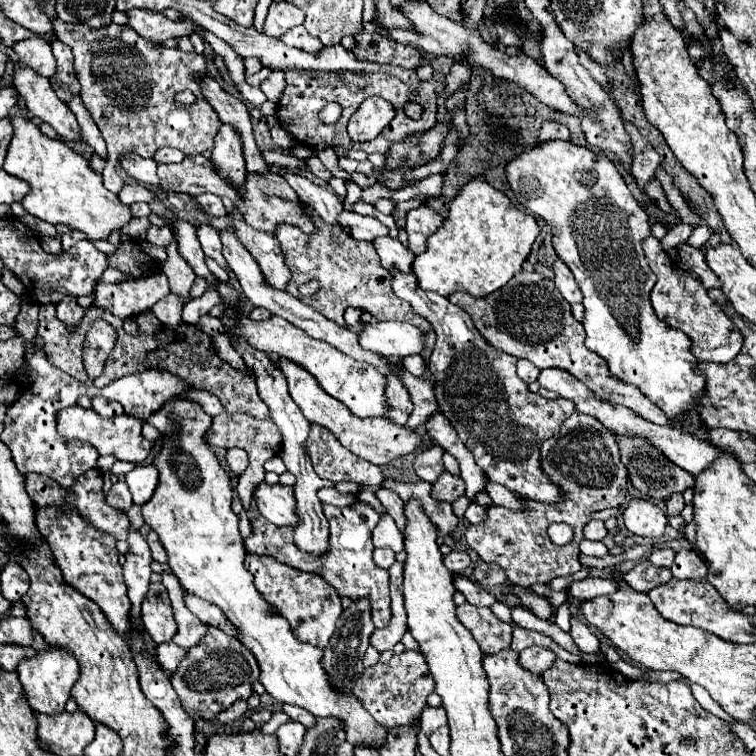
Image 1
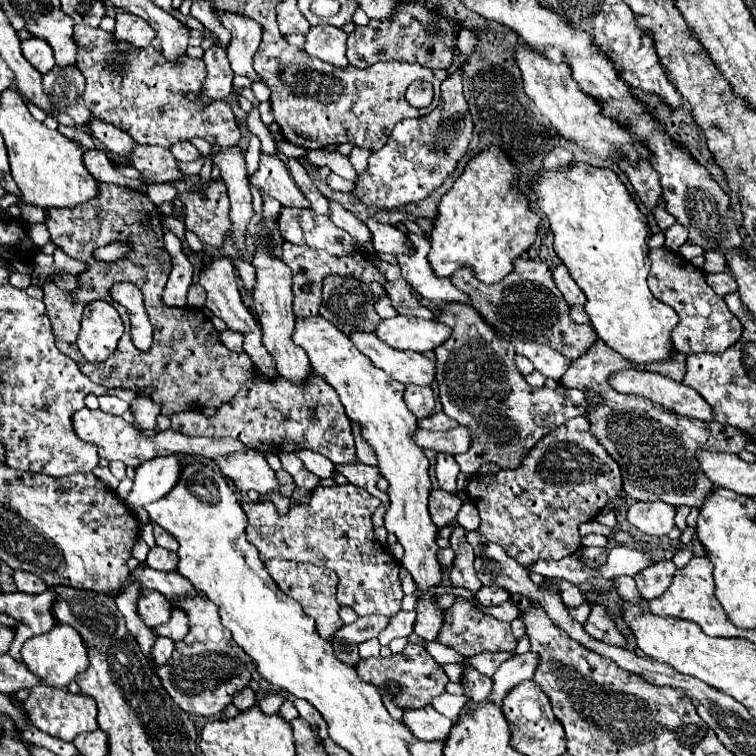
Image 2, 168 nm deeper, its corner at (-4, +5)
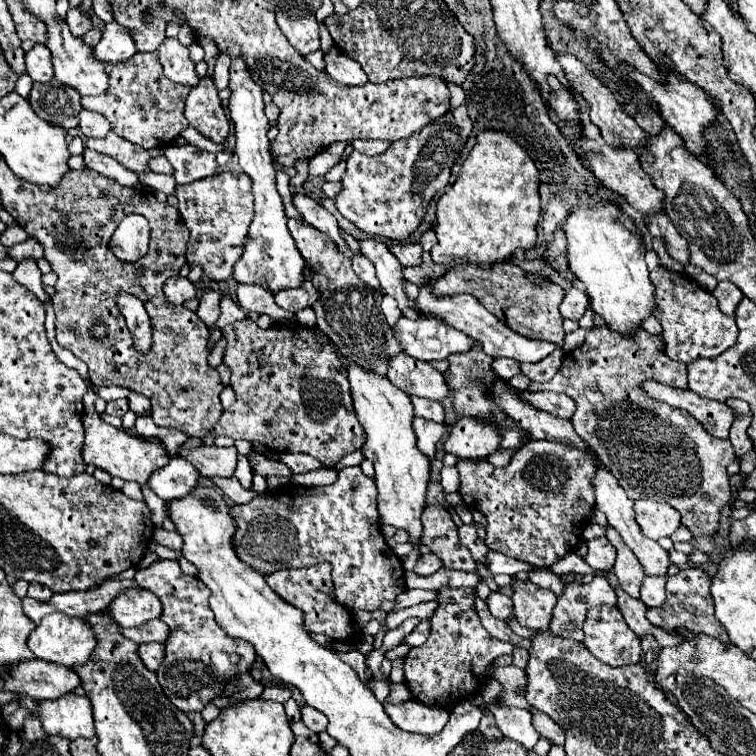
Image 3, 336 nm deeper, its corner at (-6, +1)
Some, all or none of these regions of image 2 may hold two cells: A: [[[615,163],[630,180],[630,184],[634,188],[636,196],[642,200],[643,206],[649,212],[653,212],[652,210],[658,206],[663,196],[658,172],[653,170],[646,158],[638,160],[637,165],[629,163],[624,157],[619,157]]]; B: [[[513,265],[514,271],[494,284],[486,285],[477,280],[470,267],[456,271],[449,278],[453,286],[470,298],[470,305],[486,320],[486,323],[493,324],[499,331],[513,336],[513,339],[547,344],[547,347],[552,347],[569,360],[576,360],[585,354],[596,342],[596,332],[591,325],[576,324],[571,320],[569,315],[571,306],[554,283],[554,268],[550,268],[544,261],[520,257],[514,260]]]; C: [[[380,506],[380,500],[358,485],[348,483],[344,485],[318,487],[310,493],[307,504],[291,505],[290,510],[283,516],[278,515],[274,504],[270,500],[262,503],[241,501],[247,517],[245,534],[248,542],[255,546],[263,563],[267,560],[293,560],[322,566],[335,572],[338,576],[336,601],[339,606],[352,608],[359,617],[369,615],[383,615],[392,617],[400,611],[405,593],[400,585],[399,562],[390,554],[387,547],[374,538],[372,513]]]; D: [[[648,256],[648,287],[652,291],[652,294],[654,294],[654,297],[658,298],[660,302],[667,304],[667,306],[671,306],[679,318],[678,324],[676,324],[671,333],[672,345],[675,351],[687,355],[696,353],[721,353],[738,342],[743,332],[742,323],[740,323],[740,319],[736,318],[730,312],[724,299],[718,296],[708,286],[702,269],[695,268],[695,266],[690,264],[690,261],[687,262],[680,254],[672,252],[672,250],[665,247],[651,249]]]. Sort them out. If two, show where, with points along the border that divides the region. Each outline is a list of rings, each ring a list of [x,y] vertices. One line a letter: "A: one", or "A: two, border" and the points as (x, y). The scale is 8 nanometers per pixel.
A: one
B: one
C: one
D: one

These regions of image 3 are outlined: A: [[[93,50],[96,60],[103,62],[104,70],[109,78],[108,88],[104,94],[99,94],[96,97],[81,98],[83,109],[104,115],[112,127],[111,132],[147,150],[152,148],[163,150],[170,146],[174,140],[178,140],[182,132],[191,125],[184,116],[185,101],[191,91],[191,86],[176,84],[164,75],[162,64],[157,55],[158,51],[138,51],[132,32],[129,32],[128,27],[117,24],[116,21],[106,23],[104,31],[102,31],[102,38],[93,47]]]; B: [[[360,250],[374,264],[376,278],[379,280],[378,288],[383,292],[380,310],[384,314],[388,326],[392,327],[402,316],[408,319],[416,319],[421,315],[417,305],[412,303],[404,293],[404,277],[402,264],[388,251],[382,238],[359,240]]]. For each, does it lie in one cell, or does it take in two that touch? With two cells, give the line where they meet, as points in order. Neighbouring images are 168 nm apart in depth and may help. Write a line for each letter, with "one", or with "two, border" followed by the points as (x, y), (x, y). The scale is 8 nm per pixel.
A: two, border (138, 52), (122, 61), (106, 61), (103, 63)
B: two, border (384, 294), (391, 295), (395, 299), (402, 315)

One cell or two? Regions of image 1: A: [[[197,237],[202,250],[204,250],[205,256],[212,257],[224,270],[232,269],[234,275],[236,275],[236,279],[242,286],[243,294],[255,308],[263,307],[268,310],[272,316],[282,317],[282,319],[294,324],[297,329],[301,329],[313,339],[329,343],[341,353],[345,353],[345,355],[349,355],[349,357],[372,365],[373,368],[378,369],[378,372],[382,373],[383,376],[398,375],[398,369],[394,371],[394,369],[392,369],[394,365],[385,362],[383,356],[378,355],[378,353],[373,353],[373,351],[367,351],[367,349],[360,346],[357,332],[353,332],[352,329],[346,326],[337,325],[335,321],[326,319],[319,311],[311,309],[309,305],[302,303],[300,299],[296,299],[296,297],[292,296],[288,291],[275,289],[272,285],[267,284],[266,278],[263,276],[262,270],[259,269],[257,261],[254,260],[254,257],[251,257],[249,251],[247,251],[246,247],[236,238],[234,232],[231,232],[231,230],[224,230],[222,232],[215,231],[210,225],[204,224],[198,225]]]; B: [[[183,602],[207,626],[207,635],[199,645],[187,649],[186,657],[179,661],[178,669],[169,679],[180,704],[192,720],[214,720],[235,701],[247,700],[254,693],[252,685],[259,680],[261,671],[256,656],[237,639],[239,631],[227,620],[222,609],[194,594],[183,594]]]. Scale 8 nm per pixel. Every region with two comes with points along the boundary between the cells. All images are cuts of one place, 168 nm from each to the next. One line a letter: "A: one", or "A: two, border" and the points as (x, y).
A: two, border (219, 232), (219, 239), (222, 245), (221, 254), (229, 267)
B: two, border (207, 626), (213, 625), (236, 638)

